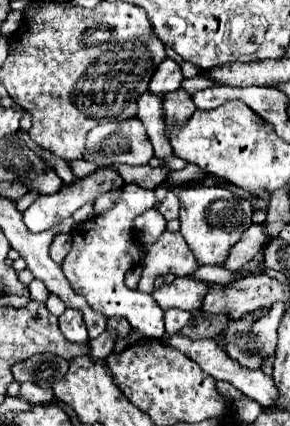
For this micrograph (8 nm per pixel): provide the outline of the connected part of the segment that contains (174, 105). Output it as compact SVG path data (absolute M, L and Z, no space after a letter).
M182 87L178 91L164 95L164 113L166 113L166 125L176 125L188 121L192 113L196 111L196 105L192 101L192 95L188 95Z

